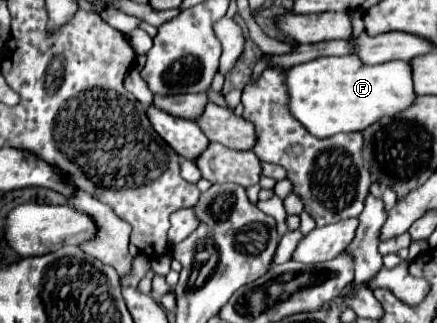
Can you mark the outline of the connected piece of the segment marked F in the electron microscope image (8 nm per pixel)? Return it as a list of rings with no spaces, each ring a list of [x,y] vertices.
[[[326,56],[298,66],[284,74],[288,110],[316,138],[330,138],[340,132],[362,132],[382,116],[394,116],[414,102],[410,64],[402,60],[362,66],[356,56]]]

